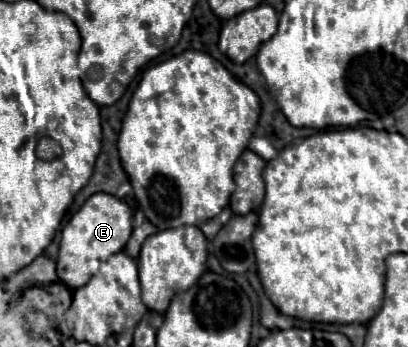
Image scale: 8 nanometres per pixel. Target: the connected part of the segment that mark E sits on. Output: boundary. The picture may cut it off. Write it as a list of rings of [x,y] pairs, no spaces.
[[[94,193],[82,207],[80,207],[80,211],[68,221],[68,225],[64,227],[64,231],[62,231],[62,241],[60,241],[60,253],[58,253],[58,277],[70,287],[70,289],[73,290],[73,299],[74,301],[74,291],[76,289],[80,289],[86,281],[90,281],[94,275],[98,275],[98,271],[100,271],[100,265],[108,259],[108,257],[112,257],[114,253],[118,253],[118,251],[122,251],[124,247],[126,247],[126,243],[128,243],[128,240],[130,239],[130,233],[132,233],[132,209],[124,203],[124,201],[120,201],[120,199],[116,199],[114,195],[108,195],[108,193]]]

